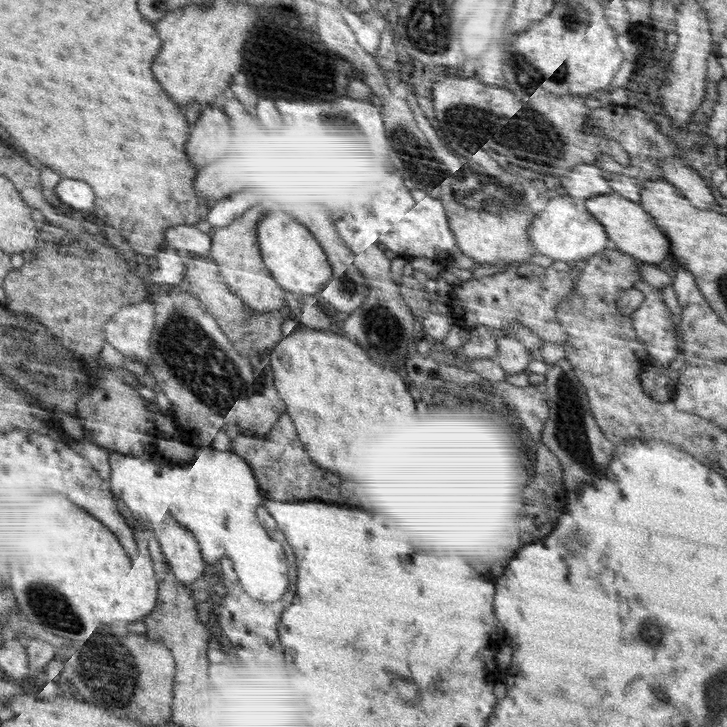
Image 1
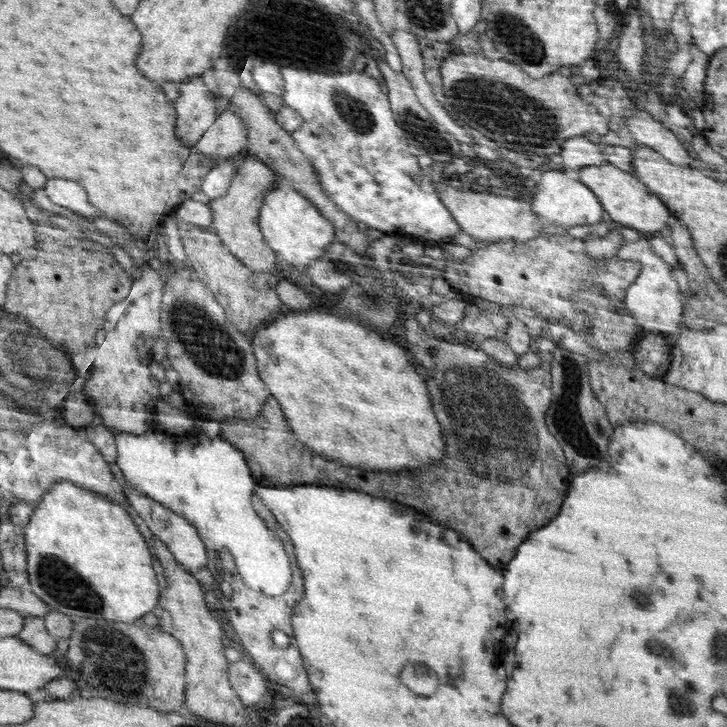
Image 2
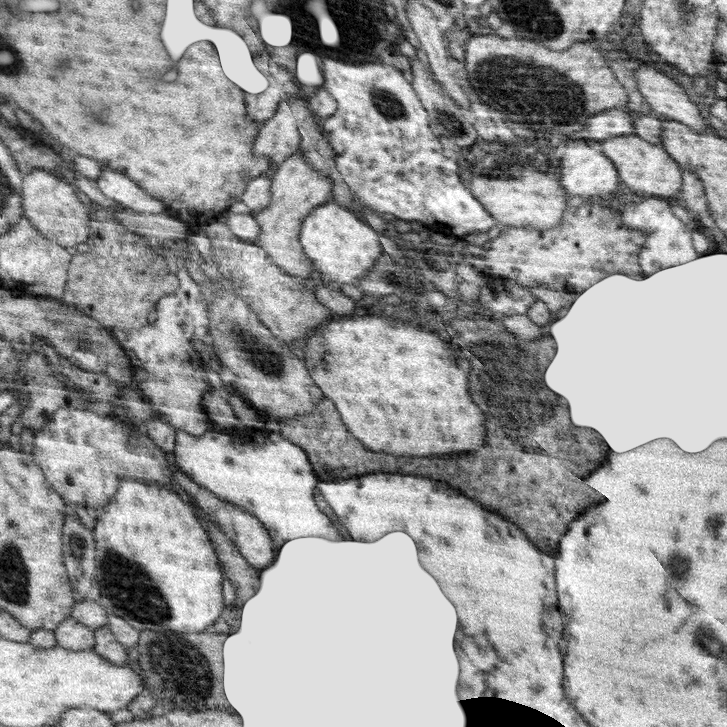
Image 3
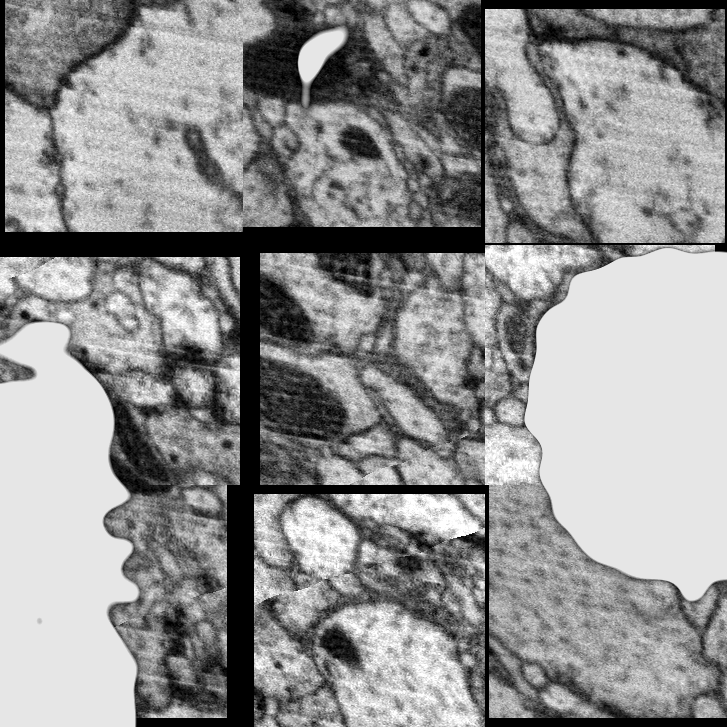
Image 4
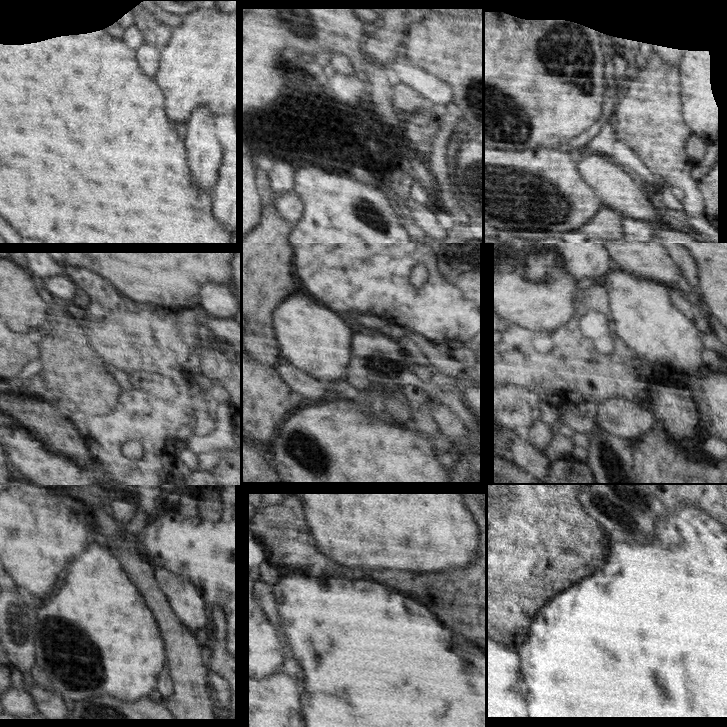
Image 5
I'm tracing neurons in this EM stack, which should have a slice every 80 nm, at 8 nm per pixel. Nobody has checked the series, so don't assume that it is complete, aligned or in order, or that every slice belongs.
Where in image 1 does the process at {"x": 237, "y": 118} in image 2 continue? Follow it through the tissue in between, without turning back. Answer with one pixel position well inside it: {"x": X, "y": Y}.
{"x": 222, "y": 180}

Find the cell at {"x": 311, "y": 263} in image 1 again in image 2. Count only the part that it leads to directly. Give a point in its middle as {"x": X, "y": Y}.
{"x": 296, "y": 231}

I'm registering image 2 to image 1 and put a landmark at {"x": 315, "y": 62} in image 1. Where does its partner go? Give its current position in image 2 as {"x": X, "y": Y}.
{"x": 310, "y": 29}

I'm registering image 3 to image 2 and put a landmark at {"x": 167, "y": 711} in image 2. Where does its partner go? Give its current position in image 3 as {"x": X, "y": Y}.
{"x": 234, "y": 720}

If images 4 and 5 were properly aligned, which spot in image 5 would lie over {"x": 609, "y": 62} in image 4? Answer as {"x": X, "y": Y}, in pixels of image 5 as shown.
{"x": 345, "y": 600}

